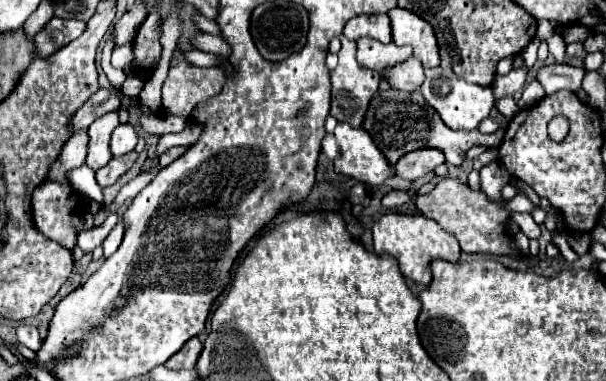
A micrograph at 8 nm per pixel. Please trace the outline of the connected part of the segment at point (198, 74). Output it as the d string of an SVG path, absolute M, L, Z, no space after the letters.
M179 51L173 53L167 81L163 83L163 109L169 115L189 117L193 107L221 91L225 75L219 67L193 67L183 61Z

